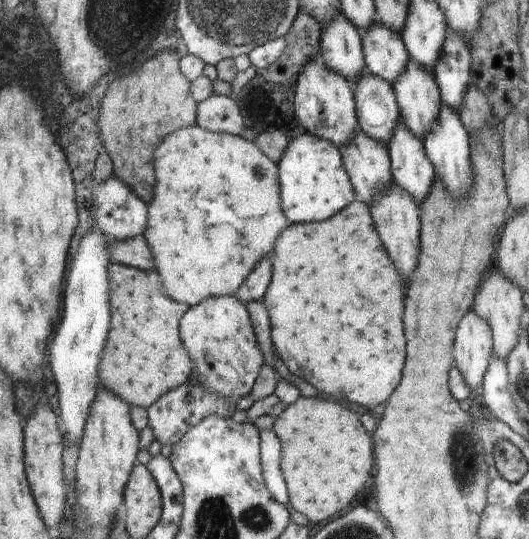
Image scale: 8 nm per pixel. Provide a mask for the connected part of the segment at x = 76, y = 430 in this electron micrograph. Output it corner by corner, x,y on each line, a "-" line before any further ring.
95,225
81,239
67,285
66,314
51,343
51,365
59,389
59,414
67,429
67,445
75,445
83,437
91,406
97,401
97,385
101,383
101,359
111,321
109,243
110,239

